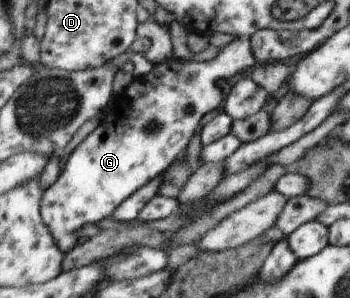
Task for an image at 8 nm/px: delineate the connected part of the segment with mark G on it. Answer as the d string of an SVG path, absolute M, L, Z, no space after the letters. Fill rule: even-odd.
M238 36L210 61L154 64L146 75L136 78L140 83L136 97L115 97L99 125L68 155L58 179L40 197L39 215L60 251L66 254L76 246L76 231L84 223L96 224L114 215L124 199L182 157L202 115L218 109L222 81L243 73L254 63L250 40Z

